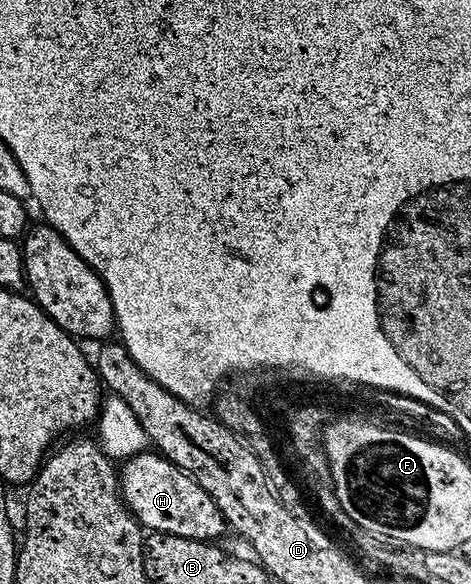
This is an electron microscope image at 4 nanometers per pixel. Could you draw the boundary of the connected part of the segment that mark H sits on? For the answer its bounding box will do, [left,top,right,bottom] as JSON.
[119,451,225,542]

